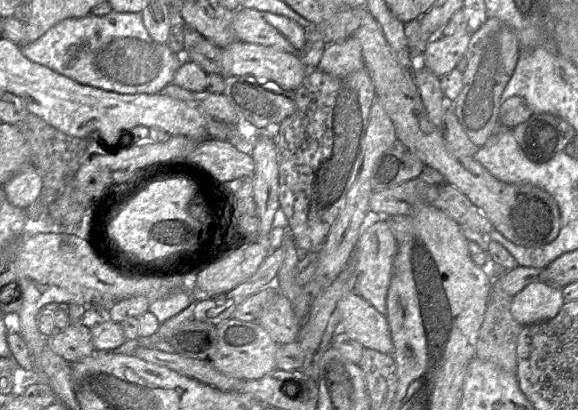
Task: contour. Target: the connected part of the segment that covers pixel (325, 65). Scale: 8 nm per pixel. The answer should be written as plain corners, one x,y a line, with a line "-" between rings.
353,36
331,43
325,48
317,69
338,77
364,67
359,42

